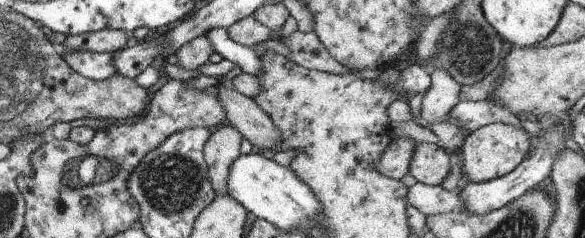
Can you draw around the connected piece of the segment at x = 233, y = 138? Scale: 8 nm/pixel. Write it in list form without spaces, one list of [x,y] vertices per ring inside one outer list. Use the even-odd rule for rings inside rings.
[[[221,124],[211,130],[203,151],[208,168],[207,175],[217,195],[227,195],[227,176],[229,166],[241,154],[242,134],[231,124]]]

